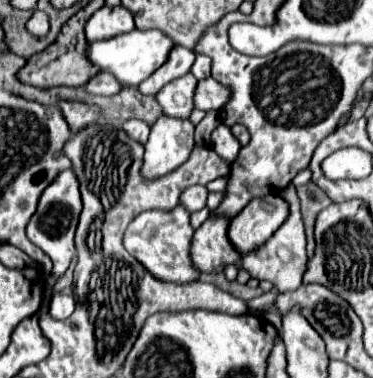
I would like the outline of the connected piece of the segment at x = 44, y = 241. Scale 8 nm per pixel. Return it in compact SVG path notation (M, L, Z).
M72 168L58 174L58 178L44 190L44 194L38 202L38 210L32 216L30 226L28 226L30 240L50 256L50 260L54 264L54 270L52 270L54 276L64 276L72 256L76 254L74 232L76 232L78 218L80 218L80 212L82 212L82 200L80 200L78 186L80 186L80 182L78 182L76 174L72 172Z

